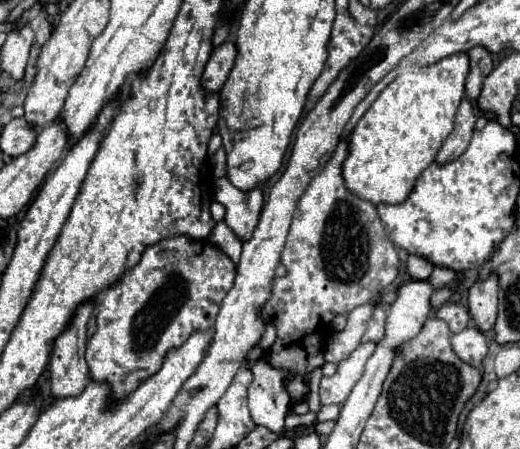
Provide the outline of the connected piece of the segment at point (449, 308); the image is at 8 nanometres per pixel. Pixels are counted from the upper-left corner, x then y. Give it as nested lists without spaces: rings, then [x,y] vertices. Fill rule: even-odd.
[[[444,303],[442,307],[438,307],[436,317],[446,321],[452,333],[460,333],[462,329],[468,327],[468,321],[470,321],[468,311],[462,305],[456,305],[456,303]]]

